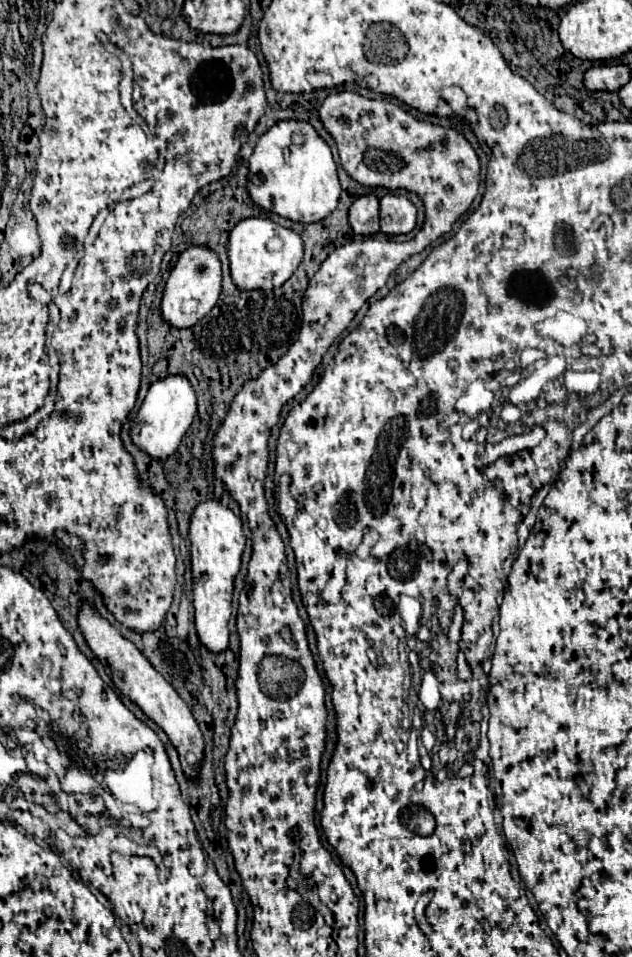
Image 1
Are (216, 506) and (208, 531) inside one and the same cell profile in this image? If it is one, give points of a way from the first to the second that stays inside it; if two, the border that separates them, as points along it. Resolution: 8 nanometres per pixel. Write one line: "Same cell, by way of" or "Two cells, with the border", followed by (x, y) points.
Same cell, by way of (214, 519)

